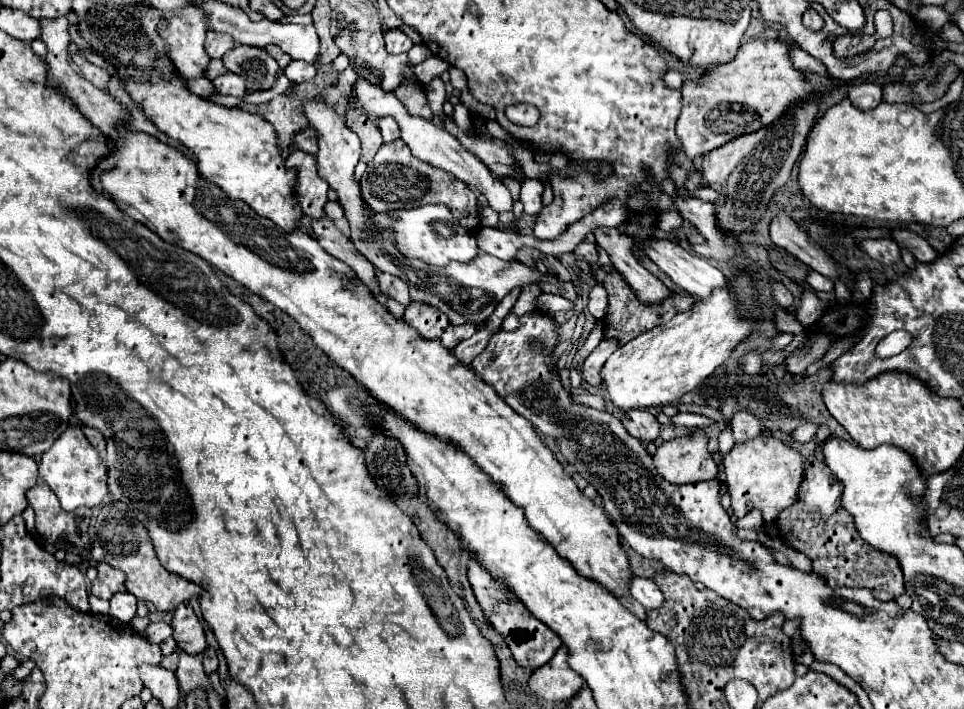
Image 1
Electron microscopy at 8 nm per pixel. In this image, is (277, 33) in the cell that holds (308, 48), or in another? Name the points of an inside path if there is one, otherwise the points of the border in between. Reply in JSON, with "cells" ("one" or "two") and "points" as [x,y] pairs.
{"cells":"one","points":[[293,33]]}

